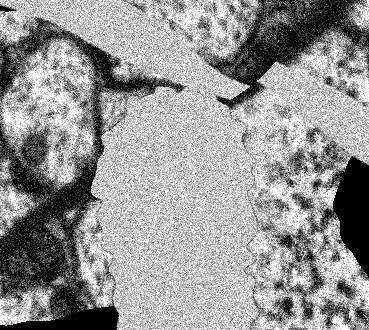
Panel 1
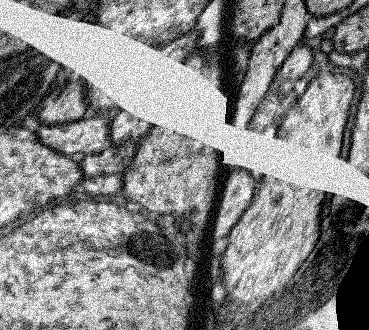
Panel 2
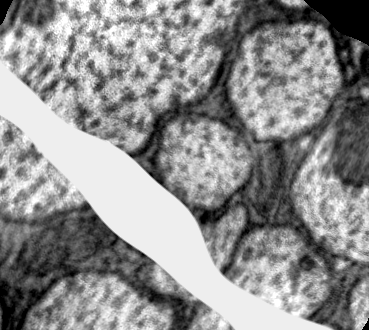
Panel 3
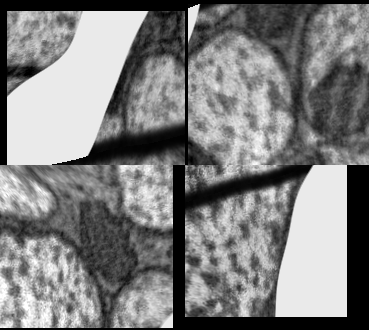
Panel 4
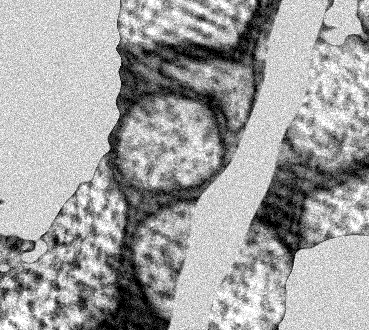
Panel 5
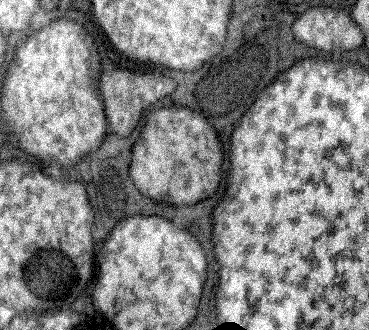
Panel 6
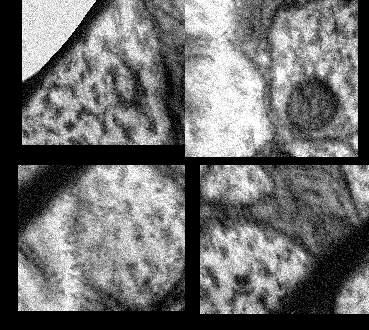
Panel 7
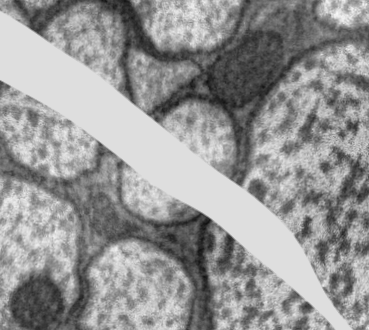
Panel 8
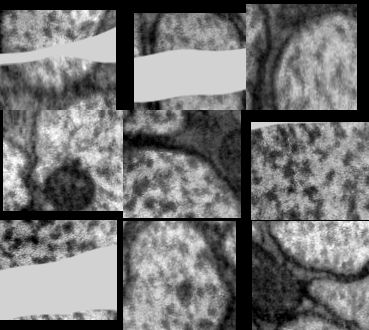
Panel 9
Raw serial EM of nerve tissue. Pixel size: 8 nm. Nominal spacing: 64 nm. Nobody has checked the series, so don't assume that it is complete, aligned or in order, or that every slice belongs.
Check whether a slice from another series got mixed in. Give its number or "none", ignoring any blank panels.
2

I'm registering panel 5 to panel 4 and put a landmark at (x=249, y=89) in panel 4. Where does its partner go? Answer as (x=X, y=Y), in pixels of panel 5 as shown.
(x=251, y=267)

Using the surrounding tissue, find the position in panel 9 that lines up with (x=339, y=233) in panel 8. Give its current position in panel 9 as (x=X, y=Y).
(x=296, y=182)

